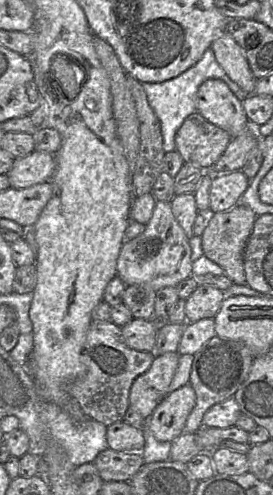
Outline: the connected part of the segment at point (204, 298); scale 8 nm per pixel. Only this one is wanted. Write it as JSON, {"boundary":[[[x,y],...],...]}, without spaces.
{"boundary":[[[198,286],[186,300],[186,321],[194,323],[202,319],[214,319],[224,299],[223,291],[212,286]]]}

